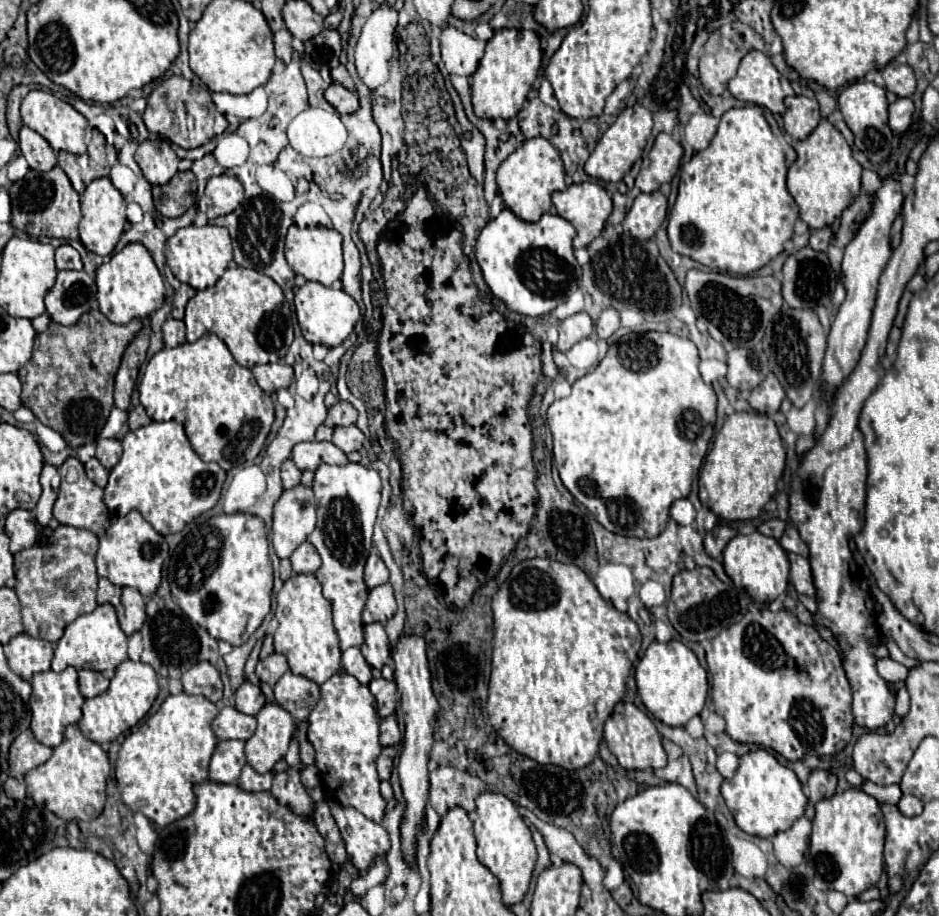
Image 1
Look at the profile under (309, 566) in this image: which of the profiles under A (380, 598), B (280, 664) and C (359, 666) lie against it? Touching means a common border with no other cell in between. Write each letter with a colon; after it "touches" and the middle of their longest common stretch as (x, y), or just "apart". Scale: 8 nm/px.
A: apart
B: apart
C: apart

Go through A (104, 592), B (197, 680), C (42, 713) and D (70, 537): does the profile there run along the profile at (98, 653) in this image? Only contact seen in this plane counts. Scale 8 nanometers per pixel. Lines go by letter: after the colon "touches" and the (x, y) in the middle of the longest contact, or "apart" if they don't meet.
A: touches (107, 603)
B: apart
C: touches (64, 668)
D: touches (74, 620)

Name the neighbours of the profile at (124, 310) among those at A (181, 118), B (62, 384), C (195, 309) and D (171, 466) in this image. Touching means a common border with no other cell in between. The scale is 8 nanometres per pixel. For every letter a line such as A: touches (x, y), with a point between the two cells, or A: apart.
A: apart
B: touches (116, 322)
C: apart
D: apart

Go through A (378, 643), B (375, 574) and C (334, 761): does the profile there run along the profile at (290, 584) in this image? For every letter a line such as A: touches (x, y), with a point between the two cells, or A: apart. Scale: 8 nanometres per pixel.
A: apart
B: apart
C: touches (329, 677)

